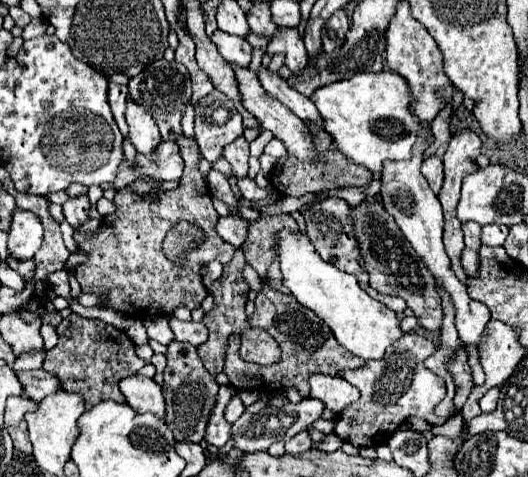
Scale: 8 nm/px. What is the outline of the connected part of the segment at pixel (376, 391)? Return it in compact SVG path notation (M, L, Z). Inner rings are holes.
M404 333L394 345L390 345L390 349L386 349L382 361L366 361L356 371L342 371L340 377L360 391L360 399L336 417L334 433L356 447L374 447L376 437L386 439L408 417L420 417L430 425L438 425L434 407L445 397L445 382L424 367L424 359L430 357L434 349L436 347L430 339L416 333Z

